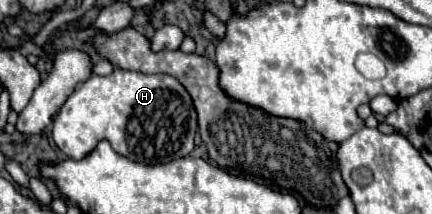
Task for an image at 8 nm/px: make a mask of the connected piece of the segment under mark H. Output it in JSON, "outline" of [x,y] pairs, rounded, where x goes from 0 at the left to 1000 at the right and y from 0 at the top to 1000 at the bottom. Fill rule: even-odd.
{"outline":[[[269,322],[245,360],[213,350],[176,407],[125,556],[120,640],[134,696],[171,752],[213,715],[245,650],[282,734],[333,771],[366,771],[435,734],[449,706],[454,603],[444,453],[403,360]]]}

